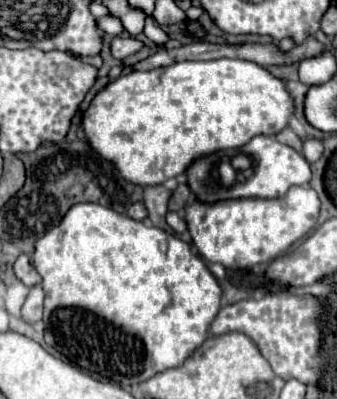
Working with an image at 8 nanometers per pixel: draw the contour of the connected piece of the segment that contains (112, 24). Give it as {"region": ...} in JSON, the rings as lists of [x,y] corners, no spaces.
{"region":[[[103,17],[103,19],[97,19],[97,25],[99,25],[107,35],[113,35],[113,37],[117,37],[117,35],[123,31],[121,21],[115,19],[115,17]]]}

